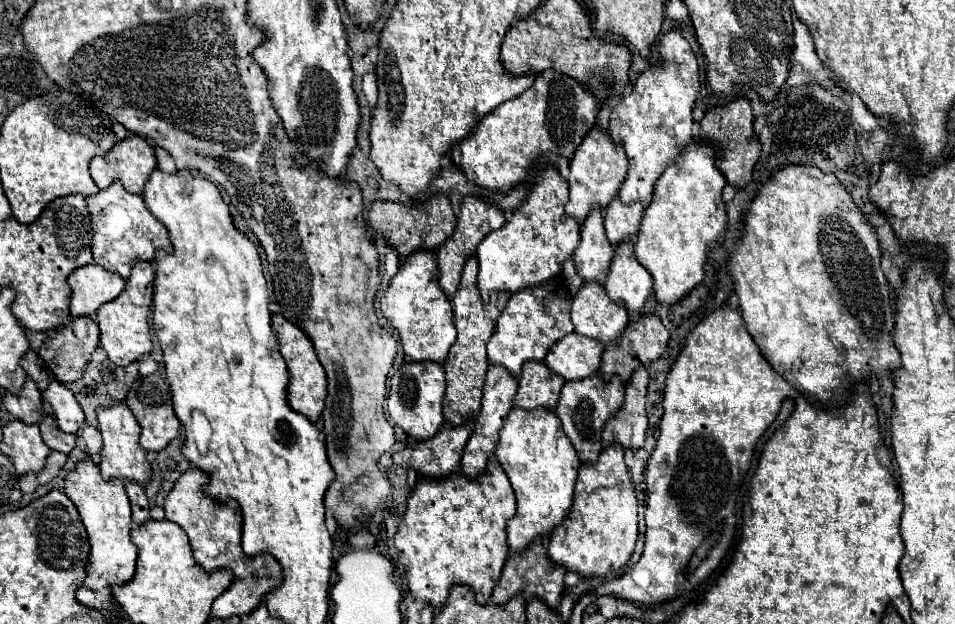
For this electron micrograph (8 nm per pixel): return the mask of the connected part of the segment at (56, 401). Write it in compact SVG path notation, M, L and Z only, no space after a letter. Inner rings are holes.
M50 378L48 388L42 392L42 400L52 406L60 430L72 434L80 430L80 426L84 424L84 412L80 410L80 404L76 402L72 390L66 388L66 384L58 382L56 378Z

